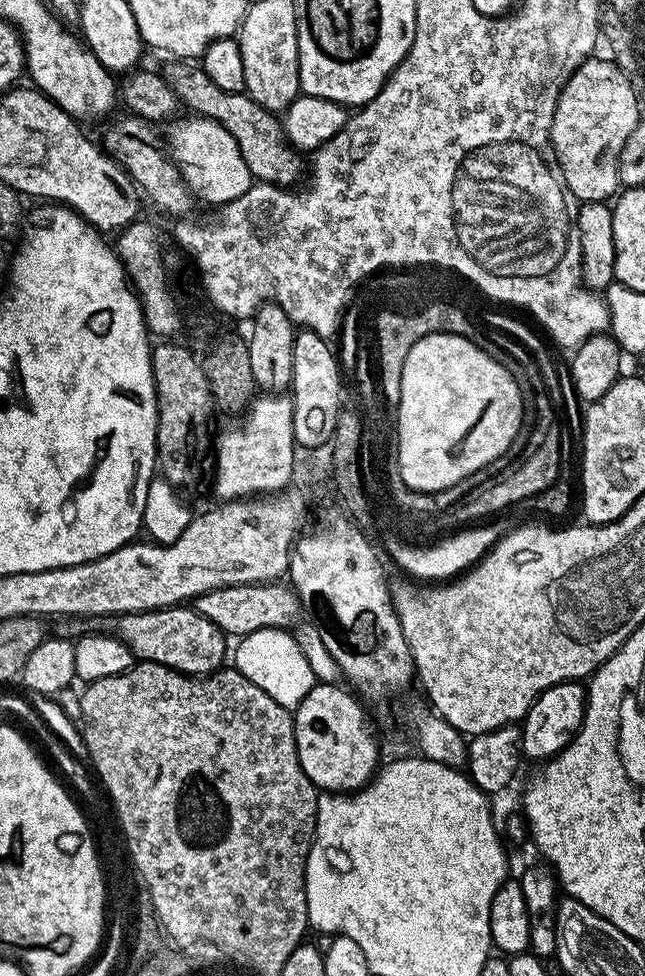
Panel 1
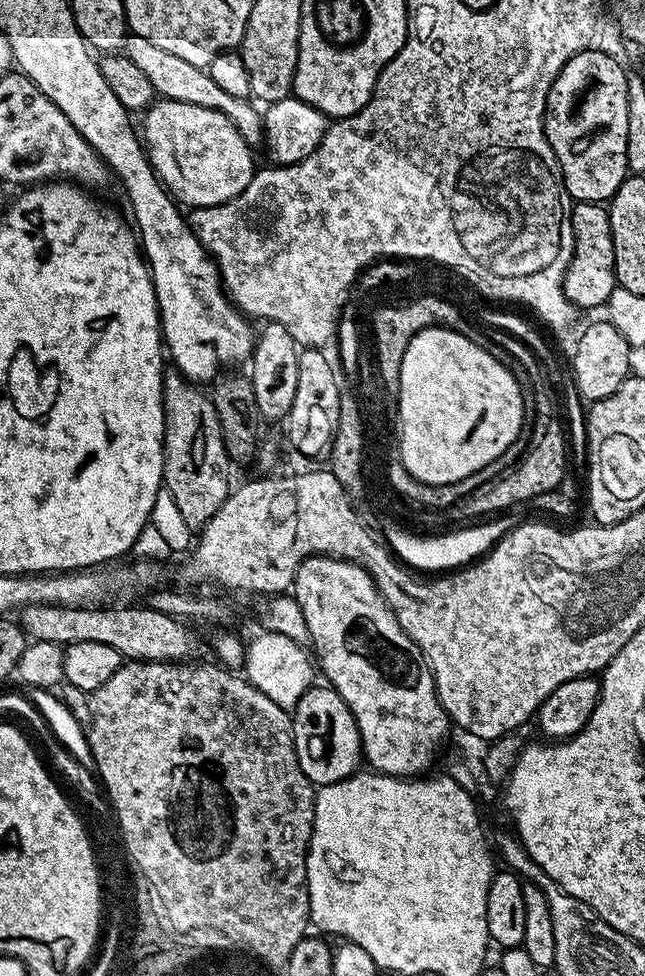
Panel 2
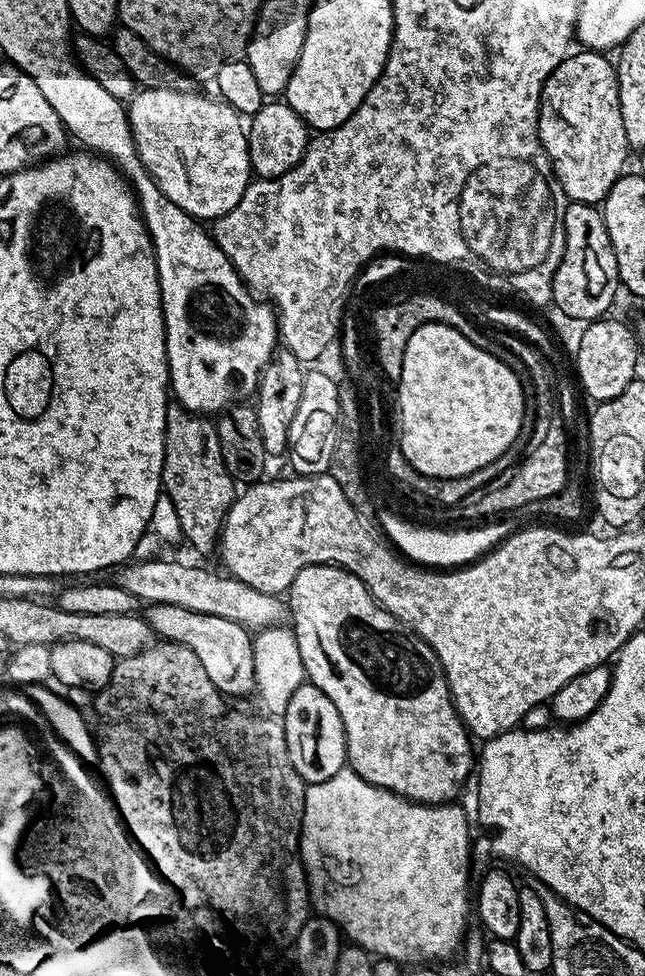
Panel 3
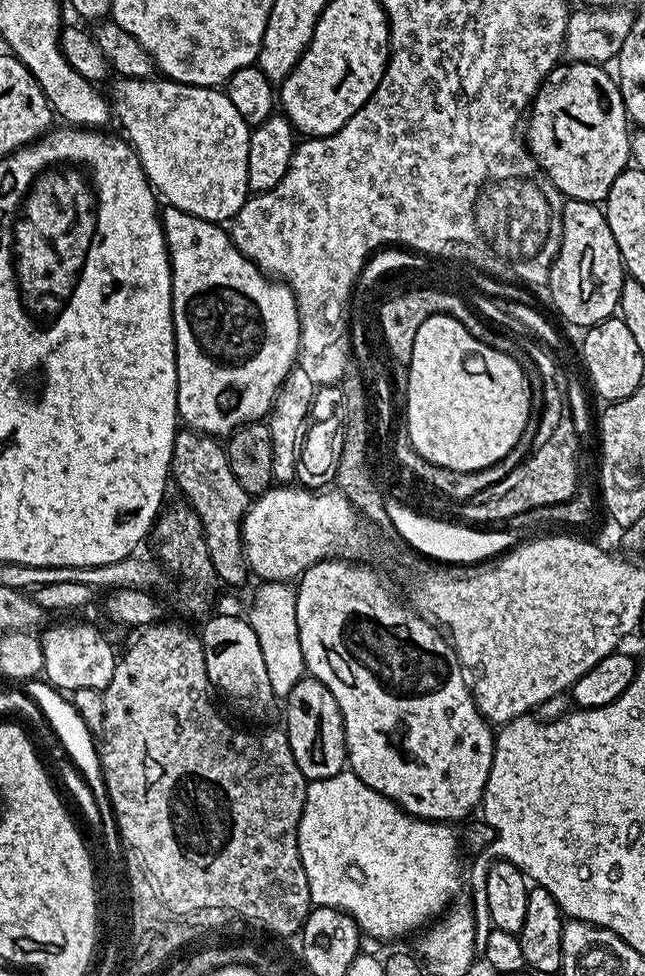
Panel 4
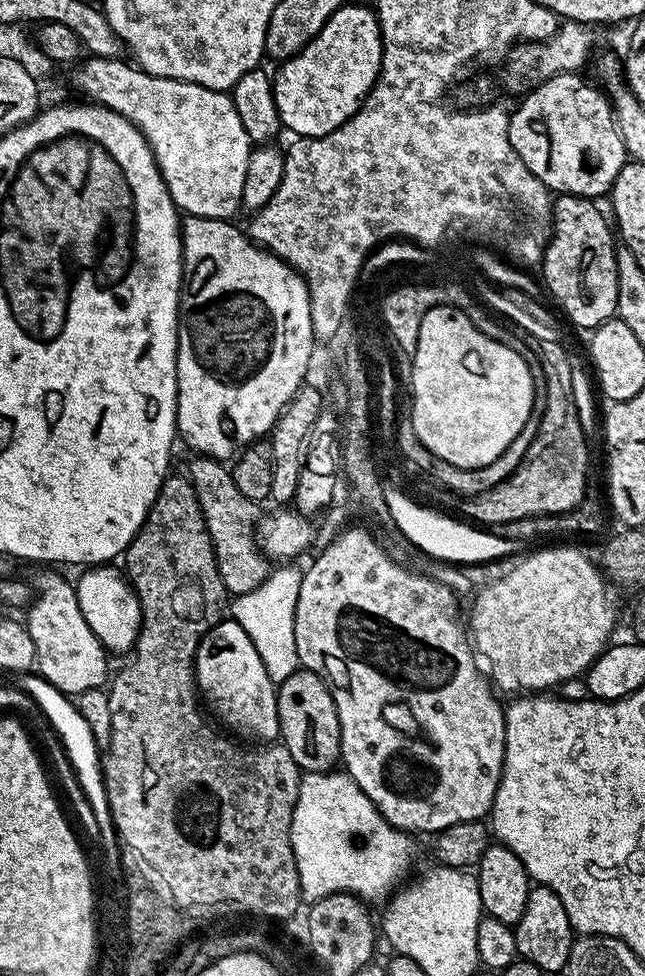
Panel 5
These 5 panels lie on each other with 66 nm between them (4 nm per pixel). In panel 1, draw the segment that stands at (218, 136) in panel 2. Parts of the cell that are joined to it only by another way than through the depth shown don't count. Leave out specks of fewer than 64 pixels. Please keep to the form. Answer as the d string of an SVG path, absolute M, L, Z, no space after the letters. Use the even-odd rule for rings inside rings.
M182 116L167 125L166 148L182 178L188 183L193 197L197 201L205 200L211 206L228 204L234 198L242 198L242 194L252 188L254 177L246 166L246 158L242 158L238 150L238 142L230 138L230 130L205 116Z

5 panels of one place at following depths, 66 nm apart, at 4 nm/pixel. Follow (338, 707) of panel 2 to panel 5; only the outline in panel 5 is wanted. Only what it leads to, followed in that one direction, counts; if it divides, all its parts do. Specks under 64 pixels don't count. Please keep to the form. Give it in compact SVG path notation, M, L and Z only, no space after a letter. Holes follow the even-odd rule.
M303 666L276 689L276 705L280 719L280 740L294 754L294 762L304 772L330 772L341 763L340 719L334 706L332 691L322 677Z

